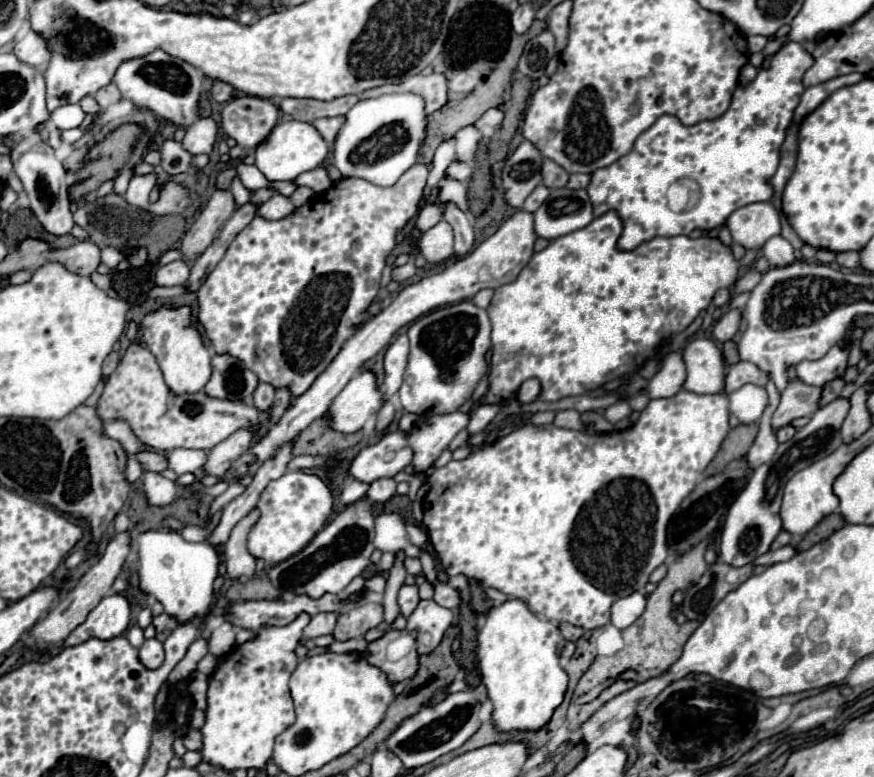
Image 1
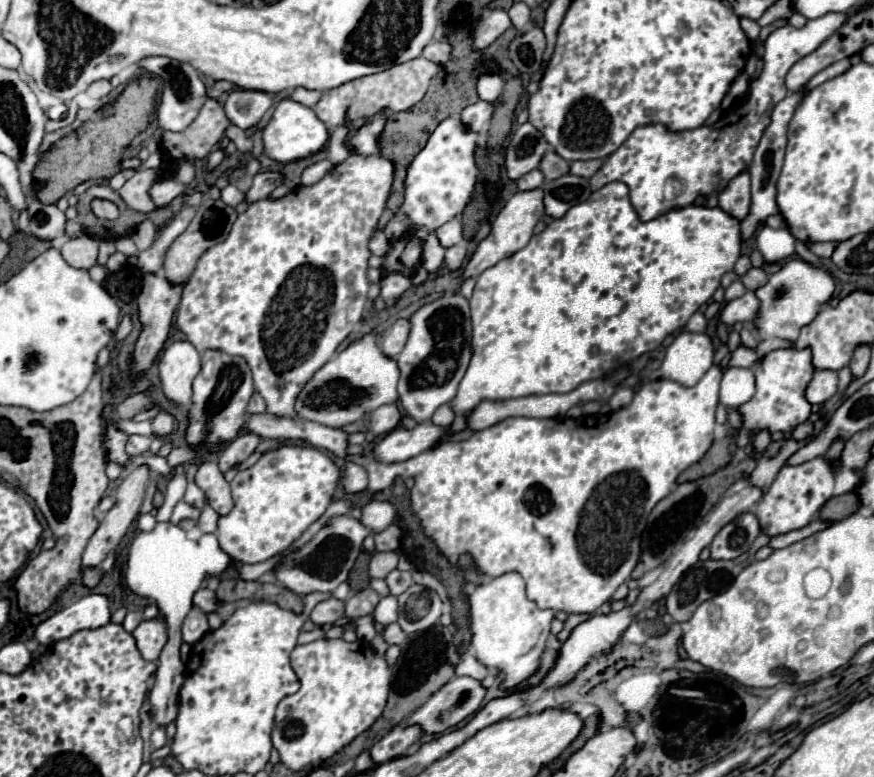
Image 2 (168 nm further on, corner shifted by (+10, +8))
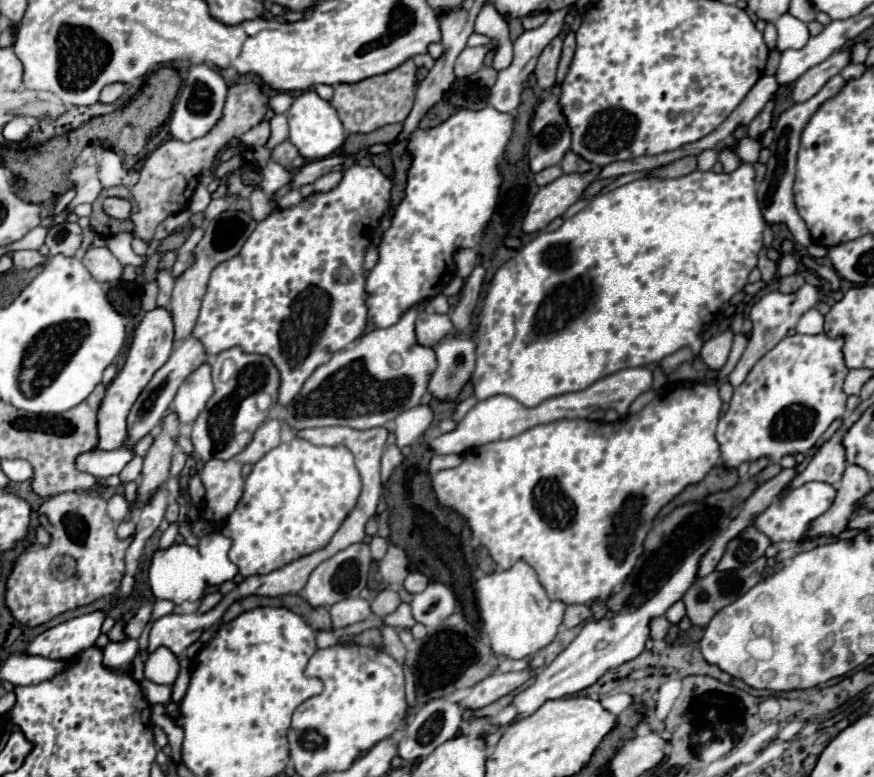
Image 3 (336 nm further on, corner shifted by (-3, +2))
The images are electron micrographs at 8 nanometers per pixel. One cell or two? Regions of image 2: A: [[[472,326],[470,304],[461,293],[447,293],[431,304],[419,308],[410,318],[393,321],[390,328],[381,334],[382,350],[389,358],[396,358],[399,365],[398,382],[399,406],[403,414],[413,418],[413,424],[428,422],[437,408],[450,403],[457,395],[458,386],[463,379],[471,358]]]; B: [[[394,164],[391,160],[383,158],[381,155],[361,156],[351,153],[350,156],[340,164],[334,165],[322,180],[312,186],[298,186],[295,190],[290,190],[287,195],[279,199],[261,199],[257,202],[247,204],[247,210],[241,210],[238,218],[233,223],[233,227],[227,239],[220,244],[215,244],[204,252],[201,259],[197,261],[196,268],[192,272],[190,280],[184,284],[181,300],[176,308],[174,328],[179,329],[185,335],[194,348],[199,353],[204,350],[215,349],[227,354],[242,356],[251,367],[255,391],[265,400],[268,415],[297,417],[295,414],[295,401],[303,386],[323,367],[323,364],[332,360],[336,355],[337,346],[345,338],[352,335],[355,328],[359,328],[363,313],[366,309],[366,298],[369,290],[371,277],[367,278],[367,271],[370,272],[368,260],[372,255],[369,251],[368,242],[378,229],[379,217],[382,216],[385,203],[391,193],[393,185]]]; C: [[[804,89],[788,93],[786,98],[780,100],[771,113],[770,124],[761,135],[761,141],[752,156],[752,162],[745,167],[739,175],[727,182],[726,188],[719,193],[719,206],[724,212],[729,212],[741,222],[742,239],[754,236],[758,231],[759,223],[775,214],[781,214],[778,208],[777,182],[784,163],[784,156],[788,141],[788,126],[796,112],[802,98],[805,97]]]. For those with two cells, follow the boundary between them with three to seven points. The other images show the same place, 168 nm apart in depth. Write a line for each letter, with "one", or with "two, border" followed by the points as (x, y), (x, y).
A: two, border (408, 318), (410, 330), (404, 346), (396, 357)
B: one
C: two, border (748, 167), (750, 204), (748, 211), (740, 221)

